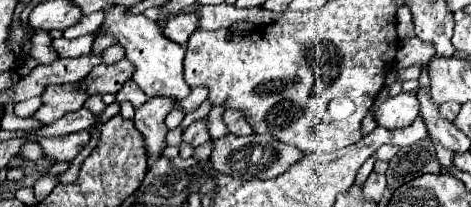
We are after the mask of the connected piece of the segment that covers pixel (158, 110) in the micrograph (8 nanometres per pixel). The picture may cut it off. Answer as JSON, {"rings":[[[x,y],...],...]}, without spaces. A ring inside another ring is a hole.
{"rings":[[[149,98],[139,110],[135,110],[133,122],[143,136],[147,158],[161,156],[163,148],[167,146],[167,126],[163,120],[171,108],[175,108],[175,102],[171,102],[171,98]]]}

